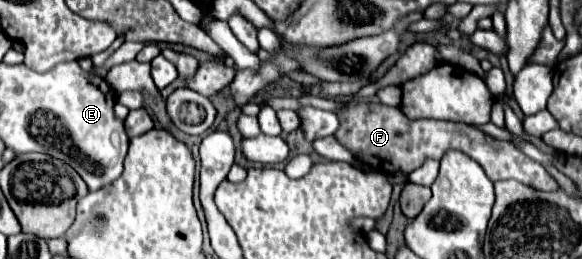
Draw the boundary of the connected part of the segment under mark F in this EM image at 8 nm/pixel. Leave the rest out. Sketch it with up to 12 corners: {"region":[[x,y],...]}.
{"region":[[350,103],[338,141],[380,173],[462,149],[490,181],[558,191],[510,141],[472,125]]}

